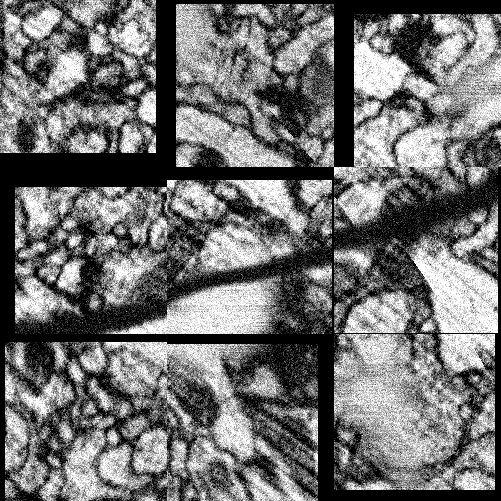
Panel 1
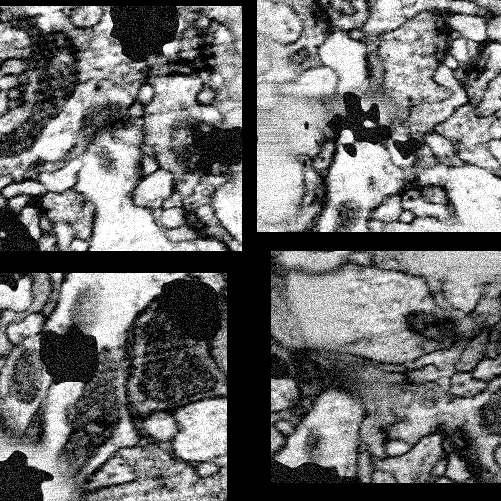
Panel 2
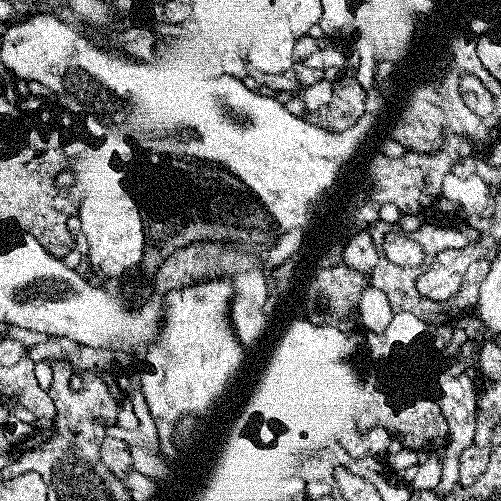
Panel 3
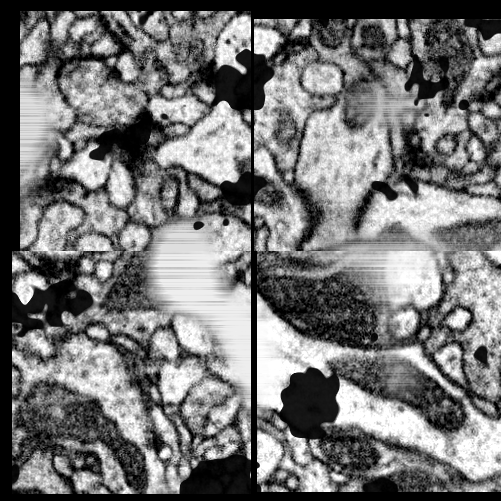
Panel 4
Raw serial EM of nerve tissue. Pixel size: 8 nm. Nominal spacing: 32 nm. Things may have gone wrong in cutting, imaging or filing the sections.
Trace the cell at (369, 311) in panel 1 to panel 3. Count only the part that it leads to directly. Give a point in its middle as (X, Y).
(113, 227)

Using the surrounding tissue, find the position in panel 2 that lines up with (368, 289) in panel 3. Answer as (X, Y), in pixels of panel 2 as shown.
(300, 87)

